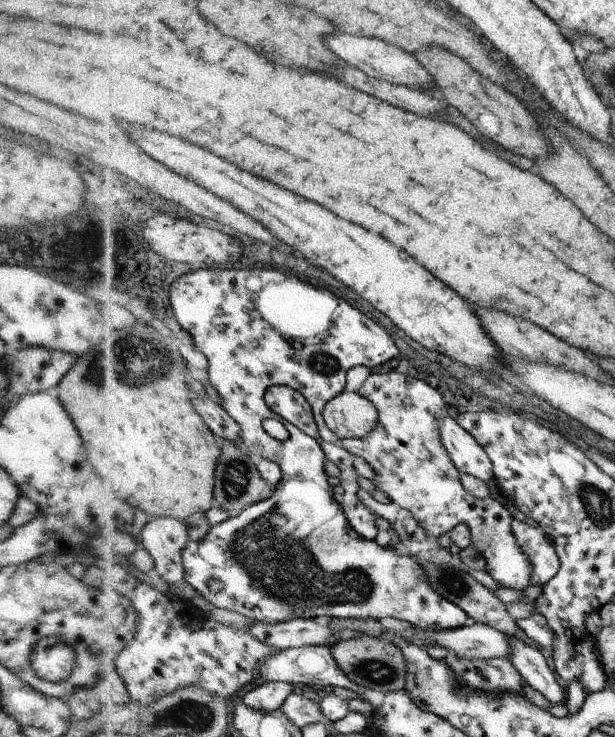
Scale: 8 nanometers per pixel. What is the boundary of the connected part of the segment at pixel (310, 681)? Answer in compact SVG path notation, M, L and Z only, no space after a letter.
M307 646L304 648L291 648L270 658L264 660L264 664L260 666L260 674L267 681L288 681L289 683L307 684L318 688L323 686L328 688L332 686L341 686L342 688L348 688L355 693L364 693L366 689L356 685L352 682L352 678L348 676L344 668L340 666L340 662L336 660L335 655L329 646Z

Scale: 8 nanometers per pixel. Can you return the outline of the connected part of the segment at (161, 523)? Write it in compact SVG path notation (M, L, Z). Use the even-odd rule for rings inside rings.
M160 517L151 519L142 533L143 547L155 558L155 572L169 585L178 585L186 581L184 550L191 544L189 528L184 520Z

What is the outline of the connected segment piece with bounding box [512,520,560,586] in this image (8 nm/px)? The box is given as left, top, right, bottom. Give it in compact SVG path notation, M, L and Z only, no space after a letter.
M514 520L512 527L516 542L531 559L531 584L546 585L560 570L560 559L554 543L539 526L534 528L524 521Z

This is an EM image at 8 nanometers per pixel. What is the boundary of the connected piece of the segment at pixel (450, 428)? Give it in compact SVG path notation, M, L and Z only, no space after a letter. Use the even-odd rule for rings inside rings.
M452 417L444 418L443 444L460 474L472 475L485 483L493 479L492 461L486 451Z

